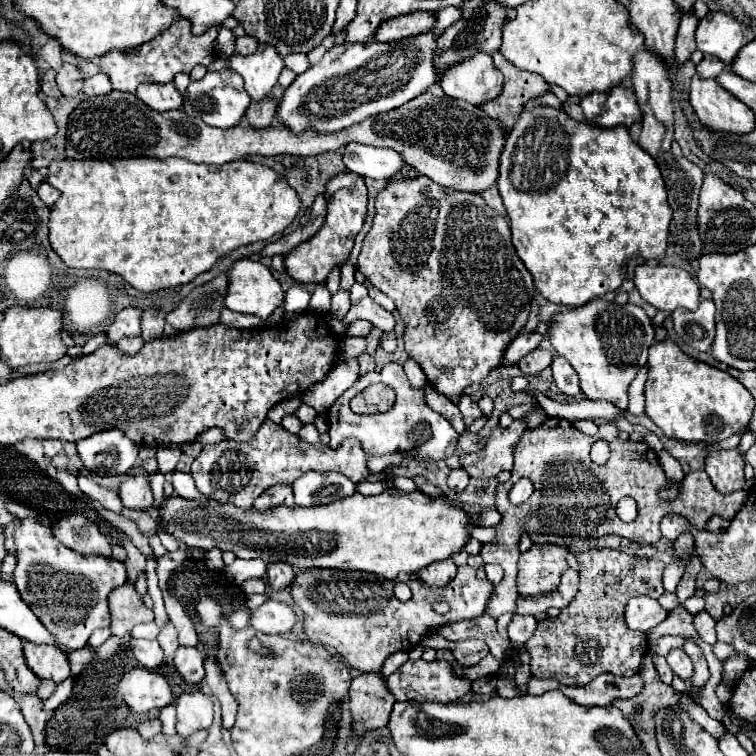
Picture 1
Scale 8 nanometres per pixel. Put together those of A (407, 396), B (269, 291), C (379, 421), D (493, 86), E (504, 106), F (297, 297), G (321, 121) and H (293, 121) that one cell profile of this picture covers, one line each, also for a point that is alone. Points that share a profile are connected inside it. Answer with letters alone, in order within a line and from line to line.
A C
B
D
E
F
G H

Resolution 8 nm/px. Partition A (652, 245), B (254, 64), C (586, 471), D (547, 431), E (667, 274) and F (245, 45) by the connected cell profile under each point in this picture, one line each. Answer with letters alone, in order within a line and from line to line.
A
B
C D
E
F

